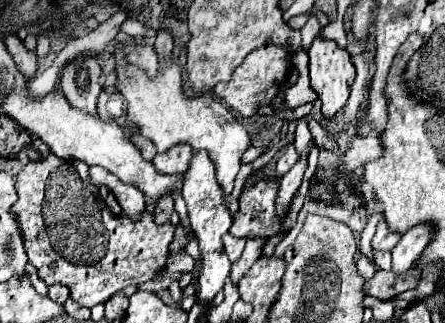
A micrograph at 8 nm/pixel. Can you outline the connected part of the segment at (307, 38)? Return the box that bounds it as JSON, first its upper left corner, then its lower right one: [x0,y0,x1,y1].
[300,16,319,51]

